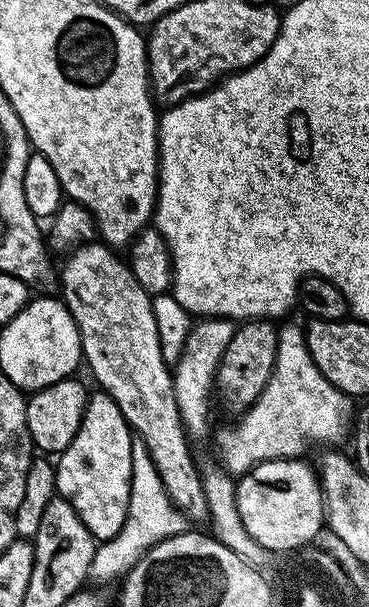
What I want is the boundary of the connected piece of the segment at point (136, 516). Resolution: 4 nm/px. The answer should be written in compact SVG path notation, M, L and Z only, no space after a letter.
M135 438L131 441L131 493L129 494L129 510L125 518L125 526L111 540L104 540L95 549L95 557L91 563L90 579L113 580L126 576L130 570L153 546L163 540L173 538L177 534L188 531L189 521L176 508L169 498L153 462L149 458L149 450L145 450L145 442Z

